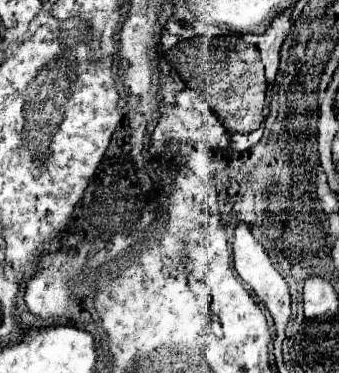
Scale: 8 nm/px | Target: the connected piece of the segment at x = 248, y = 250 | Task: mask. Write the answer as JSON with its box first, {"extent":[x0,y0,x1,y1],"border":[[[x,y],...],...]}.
{"extent":[232,222,290,348],"border":[[[238,222],[236,224],[232,252],[234,252],[236,272],[240,274],[240,278],[246,284],[252,286],[252,290],[256,292],[256,296],[266,304],[266,308],[270,310],[270,314],[274,318],[274,324],[276,324],[276,330],[278,330],[278,336],[276,336],[276,348],[278,348],[278,344],[284,340],[284,328],[286,328],[286,322],[288,322],[288,316],[290,316],[290,290],[288,290],[284,278],[272,266],[272,262],[266,256],[264,248],[254,240],[254,236],[250,234],[250,230],[248,230],[248,226],[244,222]]]}

